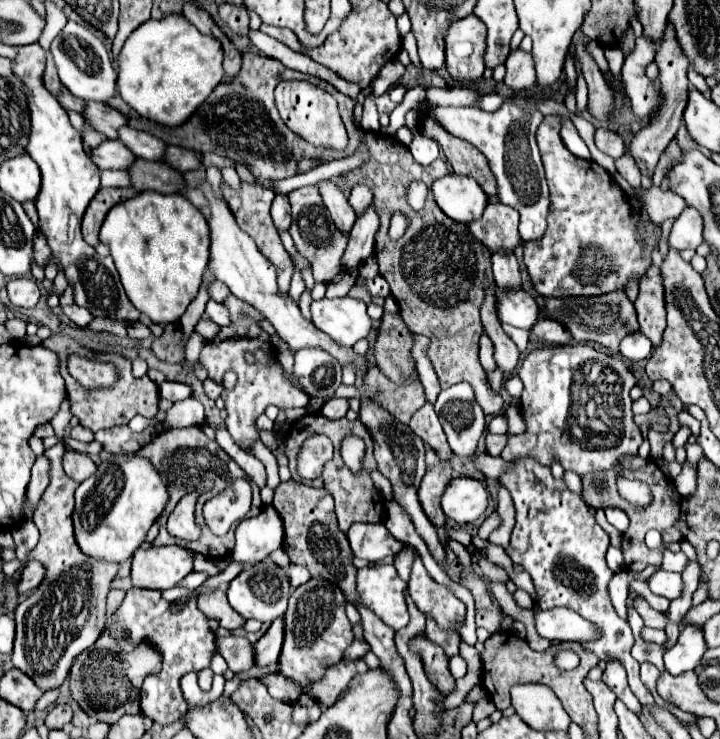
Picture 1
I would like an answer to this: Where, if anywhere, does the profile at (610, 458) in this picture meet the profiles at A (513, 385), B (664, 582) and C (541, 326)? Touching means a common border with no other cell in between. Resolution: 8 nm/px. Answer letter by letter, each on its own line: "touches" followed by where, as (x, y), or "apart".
A: touches (522, 382)
B: apart
C: touches (554, 344)

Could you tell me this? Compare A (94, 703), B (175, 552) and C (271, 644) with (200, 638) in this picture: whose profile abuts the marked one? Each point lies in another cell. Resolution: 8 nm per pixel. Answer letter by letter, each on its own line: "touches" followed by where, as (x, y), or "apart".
A: touches (135, 648)
B: touches (147, 588)
C: apart

